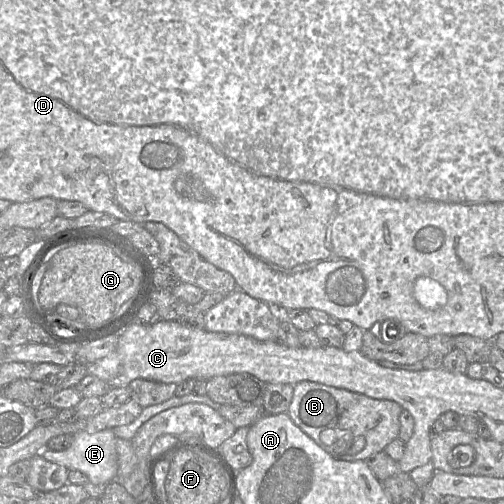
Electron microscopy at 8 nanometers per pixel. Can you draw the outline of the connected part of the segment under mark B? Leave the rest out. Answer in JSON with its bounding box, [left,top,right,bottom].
[287,381,402,461]

